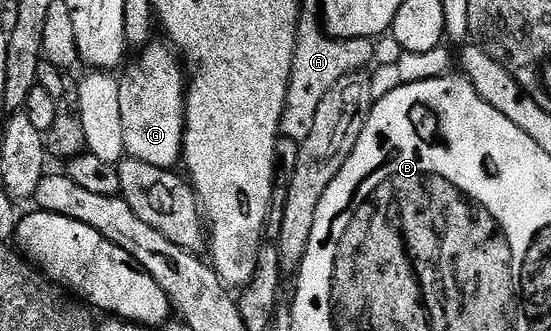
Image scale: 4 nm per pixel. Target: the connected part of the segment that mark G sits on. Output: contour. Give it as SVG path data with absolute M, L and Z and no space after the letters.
M160 43L146 44L136 53L137 61L124 69L125 77L122 75L119 80L119 114L123 114L126 153L139 162L173 170L183 160L187 76L174 49L168 43Z

